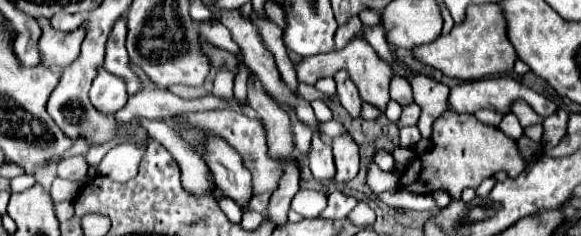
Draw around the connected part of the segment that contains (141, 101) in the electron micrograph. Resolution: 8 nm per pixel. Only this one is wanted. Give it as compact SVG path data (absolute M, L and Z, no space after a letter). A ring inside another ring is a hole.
M145 88L141 96L131 96L121 112L115 114L115 124L121 128L133 120L133 116L145 116L149 120L171 120L177 114L183 112L197 112L197 110L231 110L245 111L249 106L247 102L241 108L237 99L233 97L226 101L215 96L205 96L197 100L183 100L167 90L161 88Z

